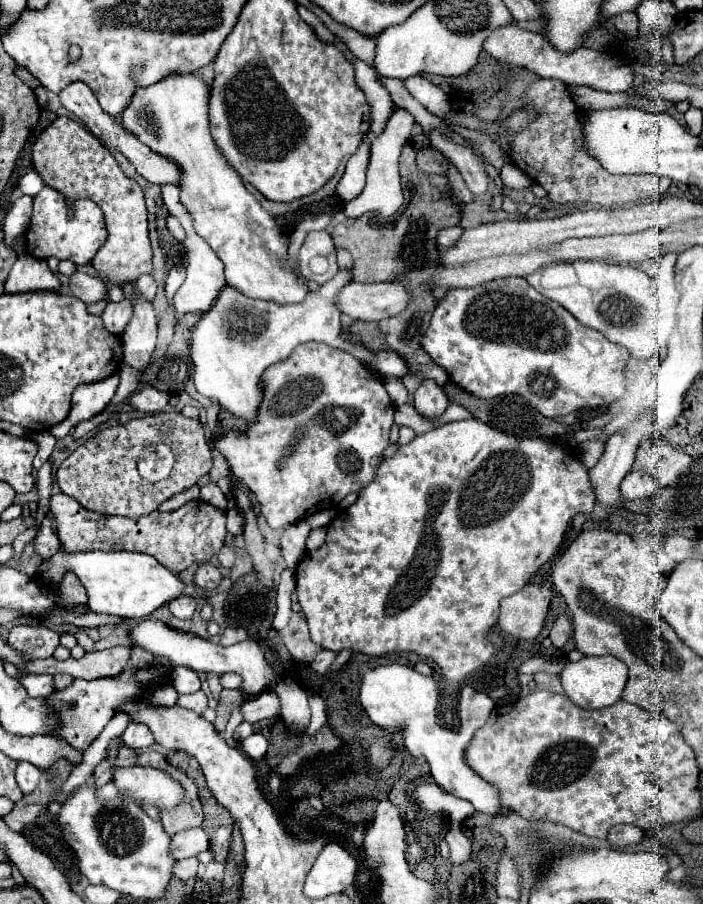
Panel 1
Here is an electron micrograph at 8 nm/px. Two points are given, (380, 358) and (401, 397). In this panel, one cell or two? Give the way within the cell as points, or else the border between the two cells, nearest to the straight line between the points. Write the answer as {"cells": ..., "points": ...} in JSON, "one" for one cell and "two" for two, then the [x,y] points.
{"cells":"two","points":[[381,377],[385,376],[388,378],[402,378]]}

